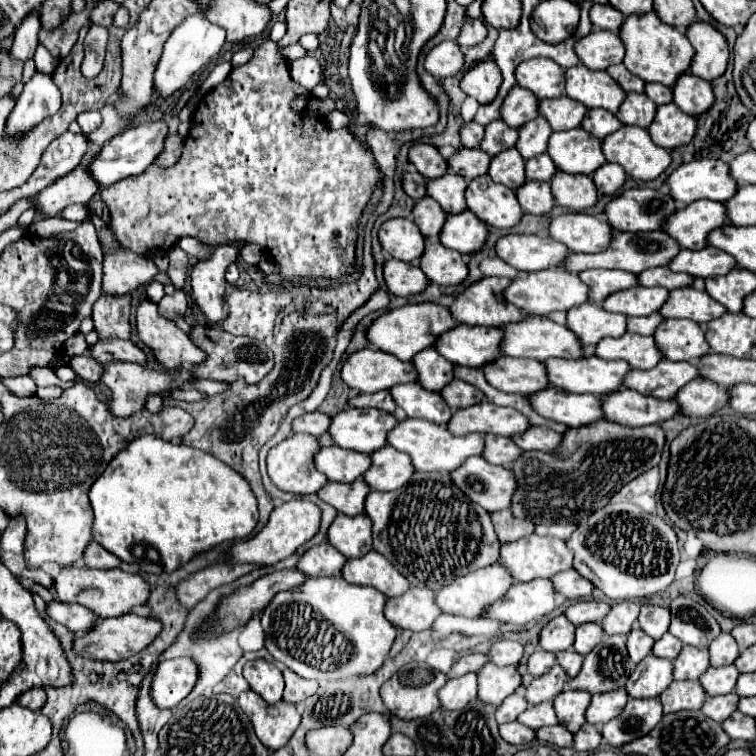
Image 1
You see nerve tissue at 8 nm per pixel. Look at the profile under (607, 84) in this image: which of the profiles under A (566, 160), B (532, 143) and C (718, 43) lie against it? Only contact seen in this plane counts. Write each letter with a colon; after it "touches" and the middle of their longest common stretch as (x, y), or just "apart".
A: apart
B: apart
C: apart

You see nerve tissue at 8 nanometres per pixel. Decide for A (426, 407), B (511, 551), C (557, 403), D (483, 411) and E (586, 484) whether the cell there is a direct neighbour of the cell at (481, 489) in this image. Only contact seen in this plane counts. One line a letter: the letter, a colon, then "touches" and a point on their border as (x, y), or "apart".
A: apart
B: apart
C: apart
D: apart
E: touches (514, 486)

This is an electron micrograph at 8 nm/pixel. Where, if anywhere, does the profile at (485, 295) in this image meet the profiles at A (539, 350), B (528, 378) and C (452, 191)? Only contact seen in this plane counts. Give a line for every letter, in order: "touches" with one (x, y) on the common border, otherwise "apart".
A: touches (512, 322)
B: apart
C: apart

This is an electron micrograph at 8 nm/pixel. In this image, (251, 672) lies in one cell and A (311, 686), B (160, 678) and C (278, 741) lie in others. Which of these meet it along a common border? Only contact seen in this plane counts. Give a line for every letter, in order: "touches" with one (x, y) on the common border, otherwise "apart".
A: touches (284, 682)
B: apart
C: touches (263, 698)

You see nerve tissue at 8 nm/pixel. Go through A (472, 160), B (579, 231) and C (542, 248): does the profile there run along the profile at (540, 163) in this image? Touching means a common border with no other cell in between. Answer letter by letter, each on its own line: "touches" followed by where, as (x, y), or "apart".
A: apart
B: apart
C: apart

